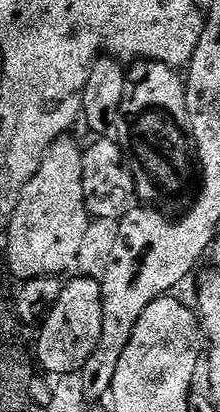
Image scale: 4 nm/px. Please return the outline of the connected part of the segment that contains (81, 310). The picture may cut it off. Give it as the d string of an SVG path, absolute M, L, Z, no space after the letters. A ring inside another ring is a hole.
M79 277L73 281L67 281L62 289L60 299L54 304L53 311L42 322L37 341L37 351L35 350L36 362L46 370L46 374L58 377L67 373L78 372L85 364L86 360L94 353L100 337L102 335L102 284L95 278Z

